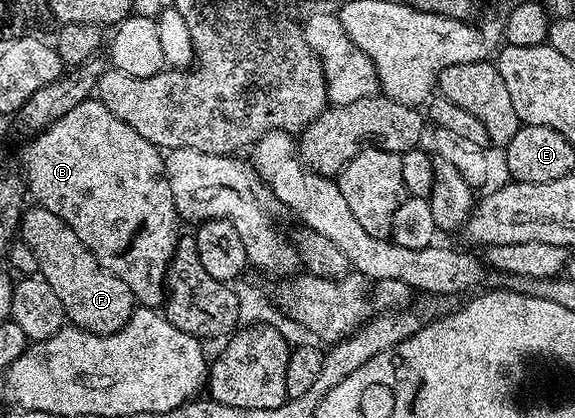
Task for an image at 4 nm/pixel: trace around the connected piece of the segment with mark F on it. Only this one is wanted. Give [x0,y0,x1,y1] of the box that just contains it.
[18,205,134,334]

